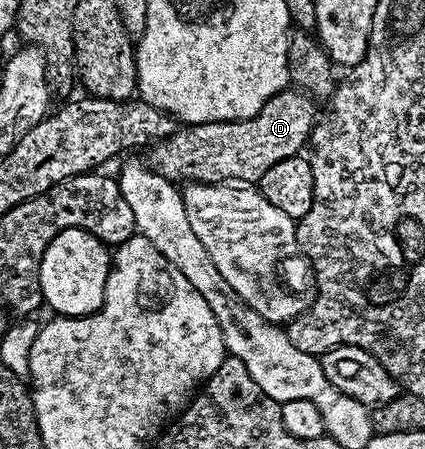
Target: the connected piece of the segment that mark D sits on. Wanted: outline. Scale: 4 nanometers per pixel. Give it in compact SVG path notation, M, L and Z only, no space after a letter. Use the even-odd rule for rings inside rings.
M289 87L281 91L278 95L274 95L265 105L262 107L262 111L258 111L256 117L250 119L242 119L241 121L207 121L201 125L189 124L188 129L184 127L177 128L176 132L171 133L166 139L155 142L147 150L148 157L146 156L146 164L152 172L162 175L166 180L173 183L195 183L197 185L219 185L221 183L256 183L259 182L262 175L266 175L266 171L270 171L270 167L274 167L274 163L282 163L282 159L287 157L295 157L301 152L300 149L309 144L312 136L314 126L317 124L318 116L316 117L316 109L314 106L313 98L309 97L308 94L300 92L295 87Z

